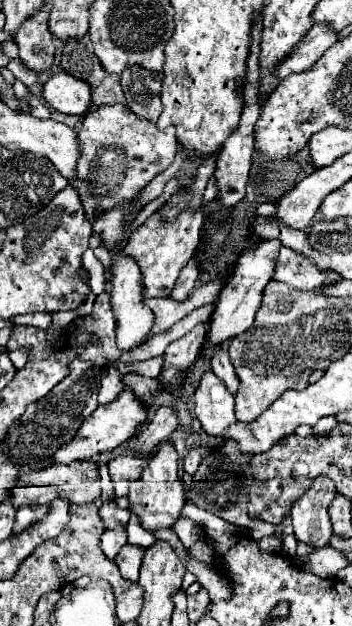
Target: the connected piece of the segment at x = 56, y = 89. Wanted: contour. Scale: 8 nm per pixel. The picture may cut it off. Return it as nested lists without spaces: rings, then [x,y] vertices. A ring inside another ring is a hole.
[[[59,72],[53,74],[43,86],[43,98],[51,108],[63,114],[85,114],[91,108],[91,86],[79,78]]]

